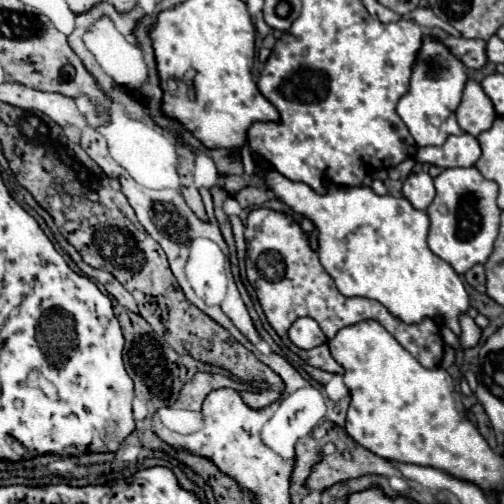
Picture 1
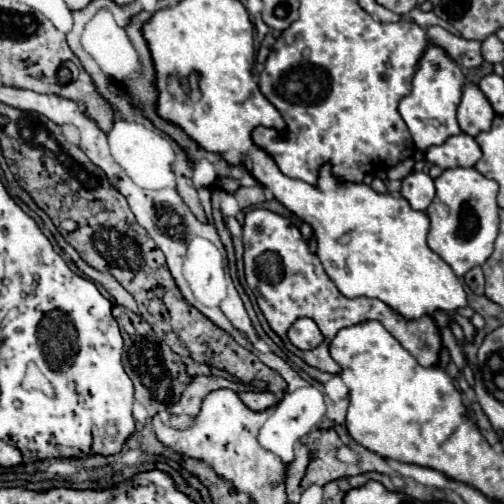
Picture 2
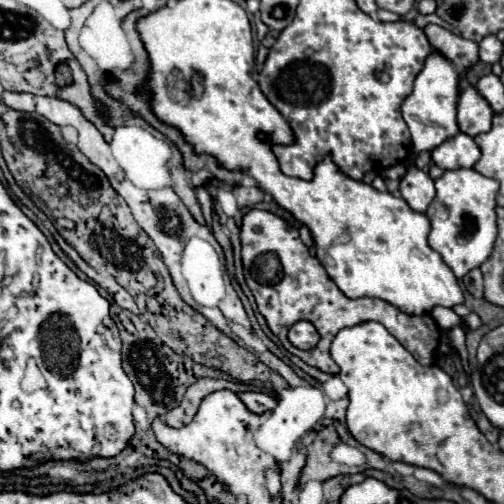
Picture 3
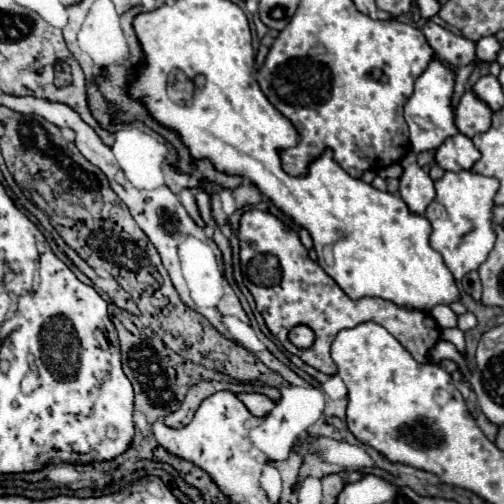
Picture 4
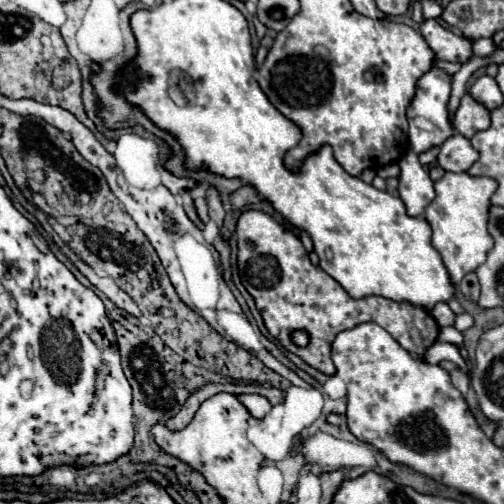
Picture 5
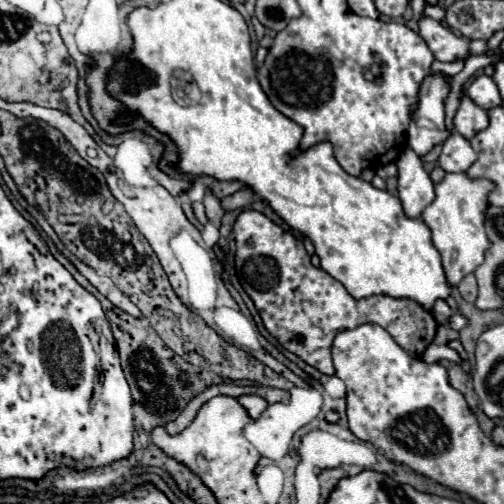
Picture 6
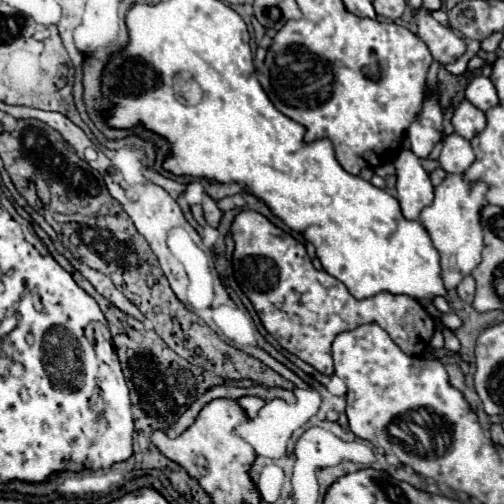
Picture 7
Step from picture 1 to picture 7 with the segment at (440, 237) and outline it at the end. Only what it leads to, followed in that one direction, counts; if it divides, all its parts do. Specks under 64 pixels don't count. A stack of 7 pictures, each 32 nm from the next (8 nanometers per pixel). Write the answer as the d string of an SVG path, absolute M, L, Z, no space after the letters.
M446 174L444 182L434 188L434 202L422 210L420 222L428 230L434 248L440 252L440 266L444 286L448 290L456 288L458 282L468 276L482 260L484 250L484 234L482 234L482 220L480 210L486 206L486 182L470 184L464 180L462 174Z

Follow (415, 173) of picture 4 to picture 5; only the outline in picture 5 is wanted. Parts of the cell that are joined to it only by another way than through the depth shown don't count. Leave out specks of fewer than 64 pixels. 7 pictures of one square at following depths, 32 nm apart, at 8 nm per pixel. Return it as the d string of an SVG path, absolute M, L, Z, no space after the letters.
M406 152L400 160L400 198L406 204L410 216L422 216L424 208L434 200L434 182L430 180L428 172L420 166L418 156L414 152Z

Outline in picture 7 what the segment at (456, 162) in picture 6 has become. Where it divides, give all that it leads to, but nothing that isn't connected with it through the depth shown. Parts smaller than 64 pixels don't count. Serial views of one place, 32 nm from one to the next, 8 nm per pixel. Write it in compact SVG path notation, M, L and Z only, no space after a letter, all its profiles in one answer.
M450 134L446 136L444 140L444 148L442 148L442 154L438 158L440 166L446 170L446 172L452 172L452 174L462 174L470 168L470 164L474 162L474 152L472 152L472 146L468 140L464 140L460 134Z

